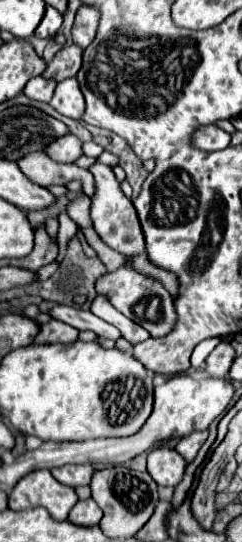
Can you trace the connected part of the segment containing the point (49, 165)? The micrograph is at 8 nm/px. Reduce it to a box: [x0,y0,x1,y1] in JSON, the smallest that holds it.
[17,153,93,195]

